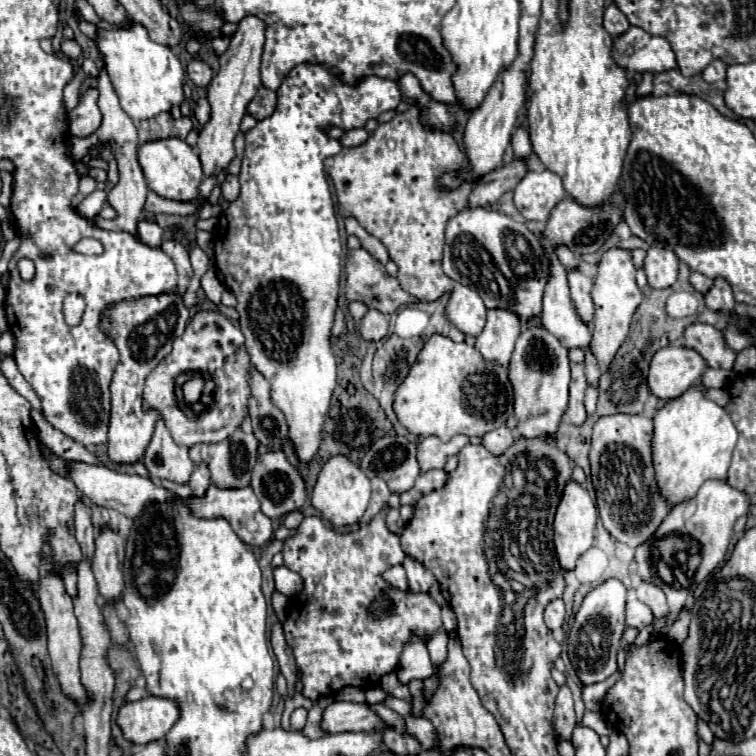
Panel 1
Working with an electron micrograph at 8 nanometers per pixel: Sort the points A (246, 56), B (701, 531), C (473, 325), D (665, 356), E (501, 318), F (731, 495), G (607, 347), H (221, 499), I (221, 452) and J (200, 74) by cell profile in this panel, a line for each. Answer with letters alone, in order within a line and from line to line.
A
B F
C
D
E
G
H
I
J

